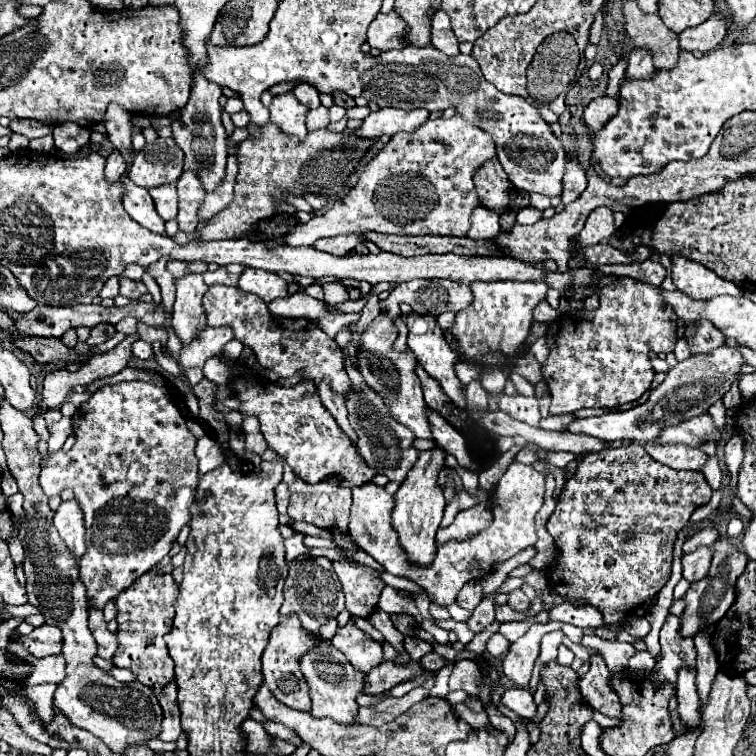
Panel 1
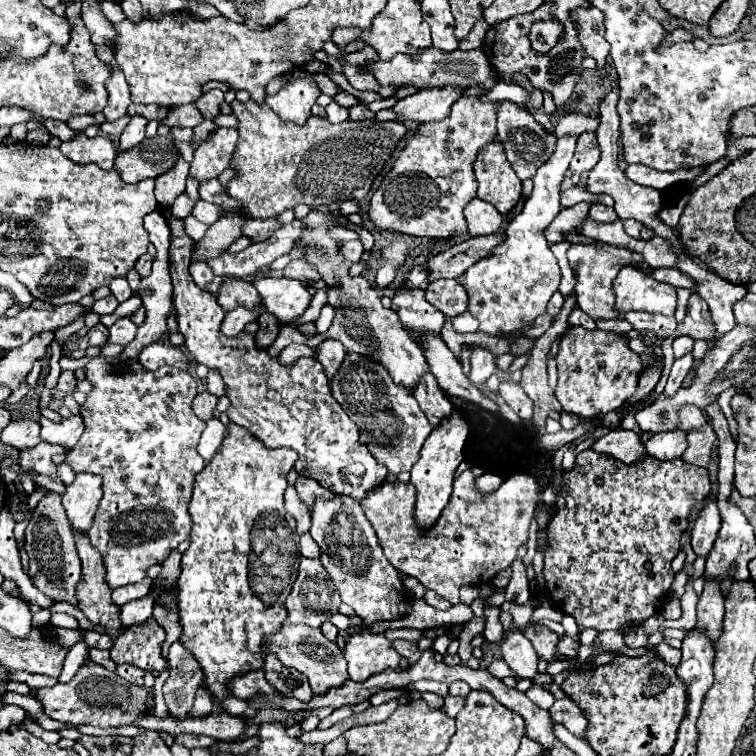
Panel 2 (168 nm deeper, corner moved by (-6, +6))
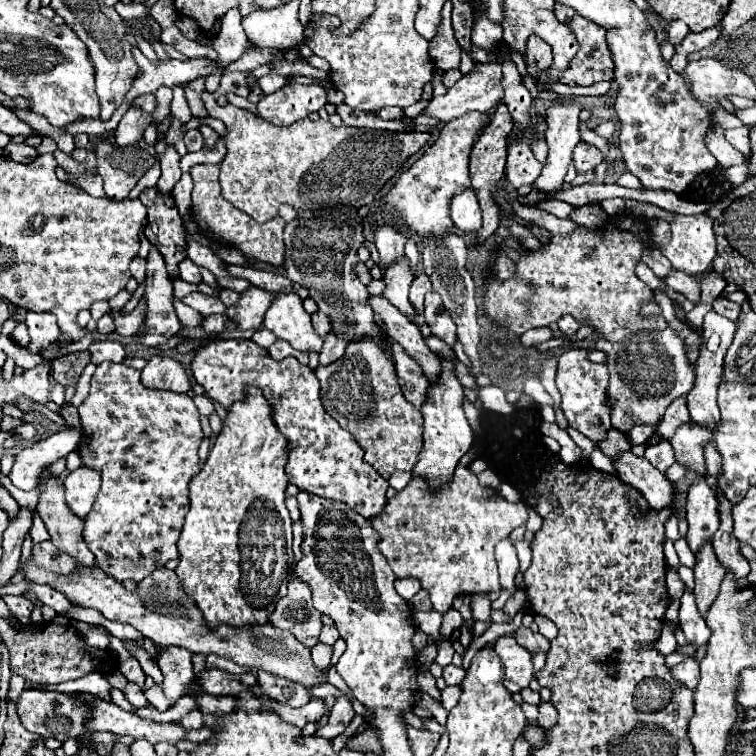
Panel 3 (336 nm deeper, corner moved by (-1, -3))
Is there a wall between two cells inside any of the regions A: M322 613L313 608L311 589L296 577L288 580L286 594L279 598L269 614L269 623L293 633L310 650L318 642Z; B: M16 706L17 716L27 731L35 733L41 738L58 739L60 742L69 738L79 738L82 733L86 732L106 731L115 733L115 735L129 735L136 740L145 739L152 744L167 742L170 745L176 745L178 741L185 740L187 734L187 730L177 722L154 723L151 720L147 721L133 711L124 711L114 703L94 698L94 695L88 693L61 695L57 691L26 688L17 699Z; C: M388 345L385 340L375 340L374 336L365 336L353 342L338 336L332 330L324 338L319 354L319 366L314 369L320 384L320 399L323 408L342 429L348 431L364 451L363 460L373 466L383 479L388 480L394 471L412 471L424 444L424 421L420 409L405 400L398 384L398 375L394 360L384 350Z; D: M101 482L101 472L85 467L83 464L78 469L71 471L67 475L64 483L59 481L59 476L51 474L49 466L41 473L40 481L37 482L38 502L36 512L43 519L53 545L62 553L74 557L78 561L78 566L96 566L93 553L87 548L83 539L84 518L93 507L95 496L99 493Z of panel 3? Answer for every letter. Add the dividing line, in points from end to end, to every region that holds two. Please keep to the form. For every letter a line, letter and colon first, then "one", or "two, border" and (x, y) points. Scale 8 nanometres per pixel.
A: one
B: two, border (93, 697), (90, 700), (91, 711), (86, 720), (88, 731)
C: two, border (348, 342), (342, 355), (327, 364), (319, 364)
D: two, border (64, 483), (66, 504), (75, 514), (83, 518)

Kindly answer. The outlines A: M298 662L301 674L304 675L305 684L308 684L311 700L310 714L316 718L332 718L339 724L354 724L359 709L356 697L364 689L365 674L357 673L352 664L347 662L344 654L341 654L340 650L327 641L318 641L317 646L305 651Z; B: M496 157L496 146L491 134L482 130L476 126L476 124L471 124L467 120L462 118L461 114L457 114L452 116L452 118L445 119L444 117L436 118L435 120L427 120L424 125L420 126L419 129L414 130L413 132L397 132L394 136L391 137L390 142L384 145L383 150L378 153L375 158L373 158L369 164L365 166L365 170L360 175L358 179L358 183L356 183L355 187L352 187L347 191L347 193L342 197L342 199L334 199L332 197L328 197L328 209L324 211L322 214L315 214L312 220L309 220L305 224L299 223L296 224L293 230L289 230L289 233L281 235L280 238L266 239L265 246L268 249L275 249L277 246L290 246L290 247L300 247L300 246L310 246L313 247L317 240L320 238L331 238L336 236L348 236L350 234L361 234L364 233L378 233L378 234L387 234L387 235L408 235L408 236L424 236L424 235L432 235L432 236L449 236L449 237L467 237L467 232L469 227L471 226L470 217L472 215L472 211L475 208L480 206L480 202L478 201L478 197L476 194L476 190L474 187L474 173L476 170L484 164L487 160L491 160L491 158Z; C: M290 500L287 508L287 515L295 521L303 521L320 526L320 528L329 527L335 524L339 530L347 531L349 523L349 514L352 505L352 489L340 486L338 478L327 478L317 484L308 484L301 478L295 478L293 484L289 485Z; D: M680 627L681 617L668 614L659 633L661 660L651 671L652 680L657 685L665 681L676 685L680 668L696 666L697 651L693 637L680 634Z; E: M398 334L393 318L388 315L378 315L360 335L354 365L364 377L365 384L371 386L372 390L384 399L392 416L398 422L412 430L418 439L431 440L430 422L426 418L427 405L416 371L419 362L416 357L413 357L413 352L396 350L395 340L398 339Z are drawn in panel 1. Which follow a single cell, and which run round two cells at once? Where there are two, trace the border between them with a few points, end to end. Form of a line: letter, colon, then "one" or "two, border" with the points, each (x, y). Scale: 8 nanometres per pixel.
A: one
B: one
C: one
D: one
E: one

